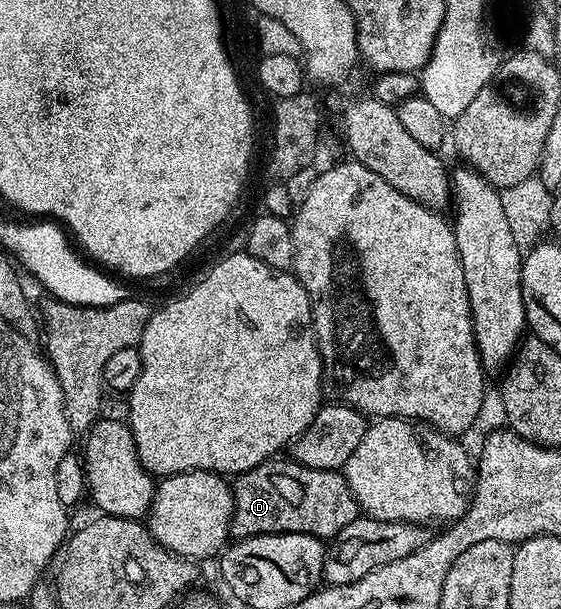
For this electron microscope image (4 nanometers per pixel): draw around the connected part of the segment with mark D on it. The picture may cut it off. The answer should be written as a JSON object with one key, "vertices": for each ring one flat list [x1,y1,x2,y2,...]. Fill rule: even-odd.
{"vertices":[[286,457,267,459,266,462,248,469,233,480,234,516,230,526,231,536,247,539,250,535,279,535,280,533,304,533,329,541,360,517,360,508,342,471,308,469]]}

